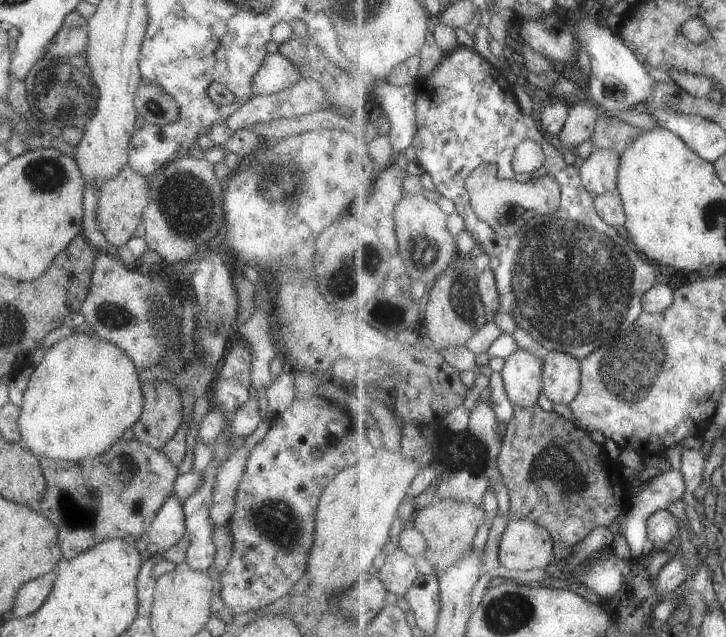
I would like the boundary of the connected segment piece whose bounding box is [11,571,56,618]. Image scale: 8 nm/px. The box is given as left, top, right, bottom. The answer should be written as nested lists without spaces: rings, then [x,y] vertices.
[[[51,571],[50,573],[23,583],[15,595],[11,610],[13,617],[21,618],[22,616],[27,616],[35,612],[51,592],[55,579],[56,574]]]

